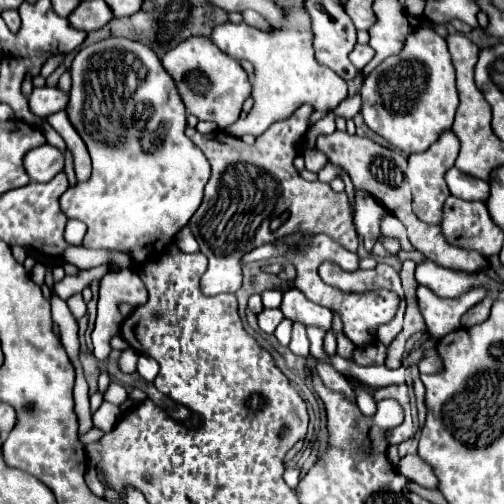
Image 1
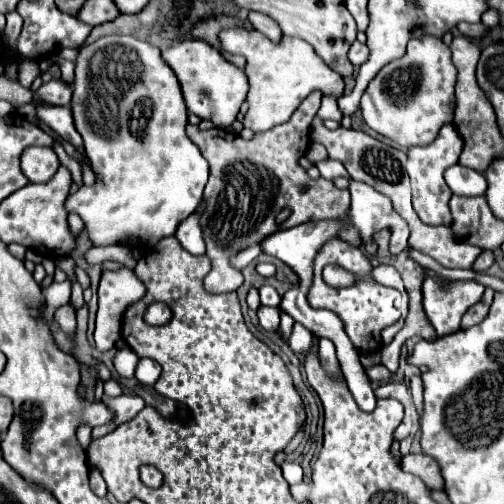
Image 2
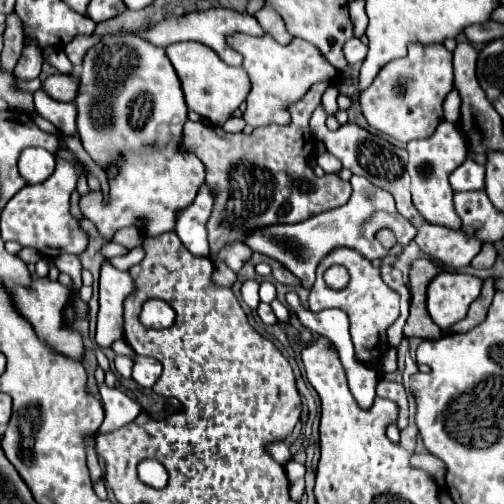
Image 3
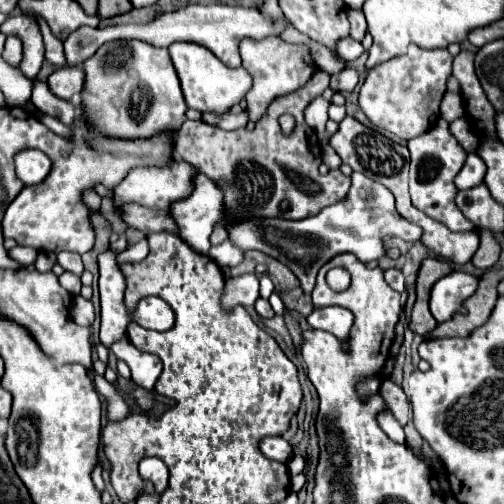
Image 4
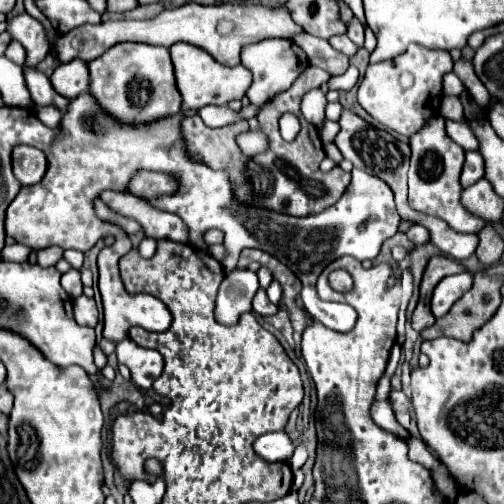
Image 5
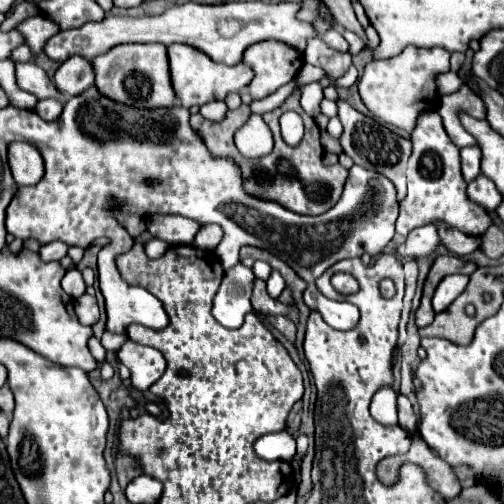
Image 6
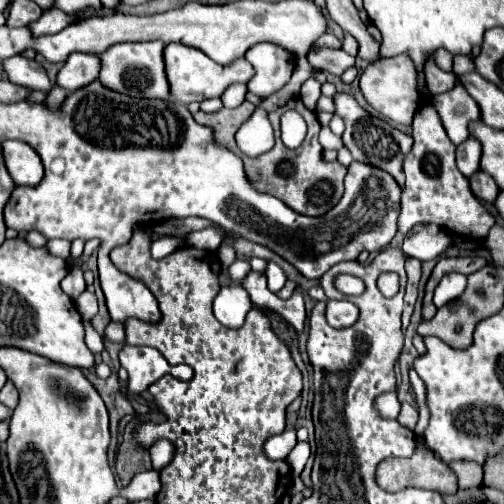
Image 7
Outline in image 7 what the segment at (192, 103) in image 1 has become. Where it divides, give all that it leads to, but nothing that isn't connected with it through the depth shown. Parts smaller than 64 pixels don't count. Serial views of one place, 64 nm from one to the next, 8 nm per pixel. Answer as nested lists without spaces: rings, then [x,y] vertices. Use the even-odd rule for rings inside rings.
[[[176,42],[166,44],[164,64],[166,64],[166,78],[170,84],[170,94],[184,104],[190,104],[194,100],[202,102],[206,98],[220,98],[220,94],[230,84],[236,84],[236,82],[246,84],[254,76],[254,68],[246,58],[234,60],[232,64],[226,64],[226,66],[220,66],[214,60],[210,60],[204,52],[190,48],[190,46],[184,46],[184,44],[176,44]]]

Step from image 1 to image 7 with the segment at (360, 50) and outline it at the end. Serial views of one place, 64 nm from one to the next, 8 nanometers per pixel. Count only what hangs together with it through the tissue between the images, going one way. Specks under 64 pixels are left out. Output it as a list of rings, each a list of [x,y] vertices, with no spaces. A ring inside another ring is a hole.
[[[326,32],[326,34],[322,34],[322,36],[310,46],[308,52],[312,52],[312,48],[340,48],[340,46],[342,46],[342,42],[340,42],[332,32]]]

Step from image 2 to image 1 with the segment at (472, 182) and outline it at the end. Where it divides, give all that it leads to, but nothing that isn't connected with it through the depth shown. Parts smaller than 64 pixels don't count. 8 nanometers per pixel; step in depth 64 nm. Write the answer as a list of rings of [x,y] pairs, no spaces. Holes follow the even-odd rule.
[[[456,166],[446,172],[446,184],[450,192],[462,200],[480,200],[486,202],[490,194],[490,186],[486,180],[480,180],[476,176],[468,176],[466,172],[460,172]]]

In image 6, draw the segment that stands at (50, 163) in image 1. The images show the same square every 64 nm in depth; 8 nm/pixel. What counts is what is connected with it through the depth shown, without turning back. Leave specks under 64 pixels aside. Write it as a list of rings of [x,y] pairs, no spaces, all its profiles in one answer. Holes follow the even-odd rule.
[[[26,142],[8,144],[8,164],[18,186],[32,186],[44,176],[44,162],[40,152]]]

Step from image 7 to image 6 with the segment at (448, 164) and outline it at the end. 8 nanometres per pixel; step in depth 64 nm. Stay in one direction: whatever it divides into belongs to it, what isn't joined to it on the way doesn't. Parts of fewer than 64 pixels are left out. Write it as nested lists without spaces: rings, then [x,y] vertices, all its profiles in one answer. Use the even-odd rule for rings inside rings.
[[[436,110],[422,112],[420,120],[416,122],[416,128],[412,130],[412,156],[408,160],[406,178],[408,178],[408,194],[400,202],[400,216],[396,220],[396,232],[406,236],[410,230],[432,224],[432,222],[446,222],[452,228],[458,228],[460,232],[468,236],[482,236],[488,226],[492,224],[492,218],[484,208],[478,208],[476,202],[472,202],[466,194],[466,180],[460,172],[460,150],[448,140],[448,134],[444,132],[440,114]]]

